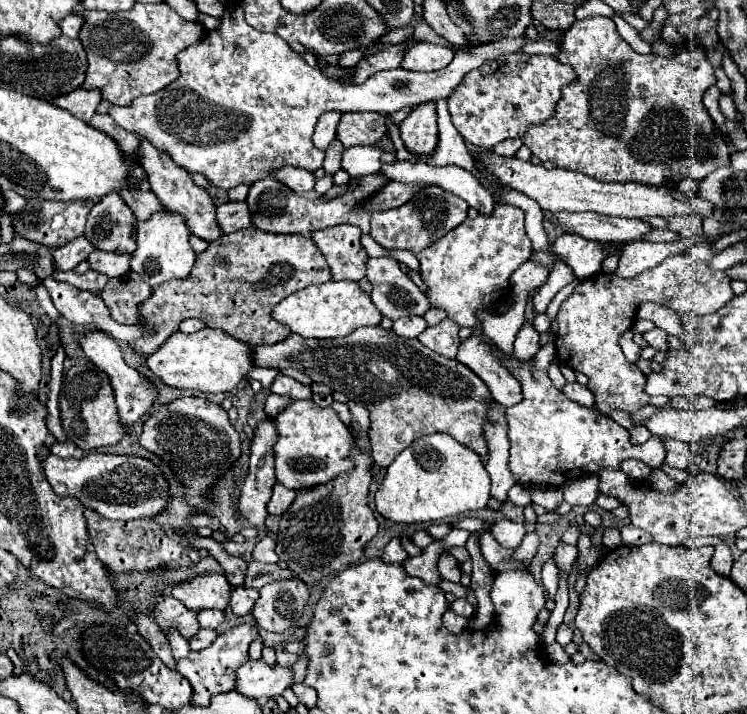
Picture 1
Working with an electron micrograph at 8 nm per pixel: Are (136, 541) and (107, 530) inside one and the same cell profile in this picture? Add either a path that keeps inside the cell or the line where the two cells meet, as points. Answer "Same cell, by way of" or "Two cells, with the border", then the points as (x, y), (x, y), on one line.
Same cell, by way of (122, 536)

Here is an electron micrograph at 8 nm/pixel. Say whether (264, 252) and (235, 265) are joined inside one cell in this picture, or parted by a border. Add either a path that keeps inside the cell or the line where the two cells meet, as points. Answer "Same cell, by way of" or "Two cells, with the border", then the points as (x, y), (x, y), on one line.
Same cell, by way of (248, 259)

